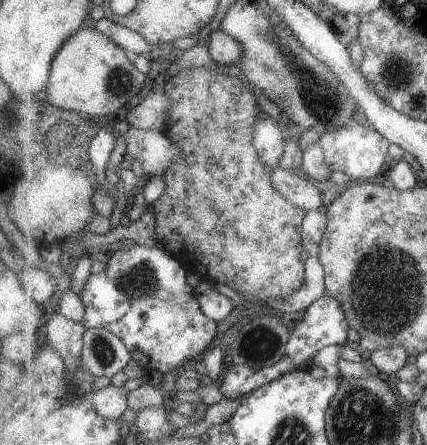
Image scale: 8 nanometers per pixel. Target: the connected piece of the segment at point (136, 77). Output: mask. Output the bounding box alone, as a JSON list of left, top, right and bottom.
[44,23,147,118]

